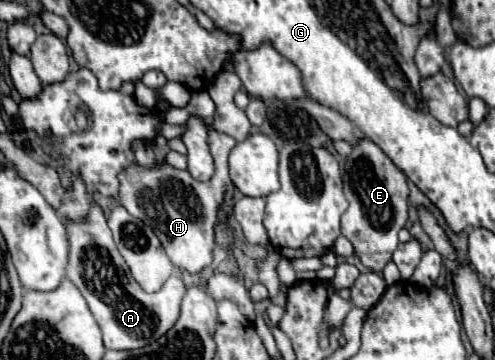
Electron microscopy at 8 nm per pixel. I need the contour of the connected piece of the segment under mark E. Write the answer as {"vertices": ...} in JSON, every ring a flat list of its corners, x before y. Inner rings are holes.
{"vertices":[[359,138,345,160,343,190,349,208,341,218,341,234,353,244,355,254,371,272,383,272,395,248,399,246,399,230,409,220,409,186,405,174,391,162,387,154,369,138]]}

